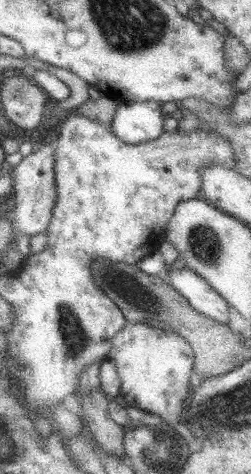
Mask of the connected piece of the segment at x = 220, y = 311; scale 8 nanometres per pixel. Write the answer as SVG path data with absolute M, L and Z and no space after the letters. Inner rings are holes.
M190 267L184 269L170 270L166 274L169 283L182 293L192 306L205 316L210 316L214 320L220 320L223 323L230 322L230 311L232 306L226 298L223 298L220 292L216 292L210 282L202 278L196 270Z

